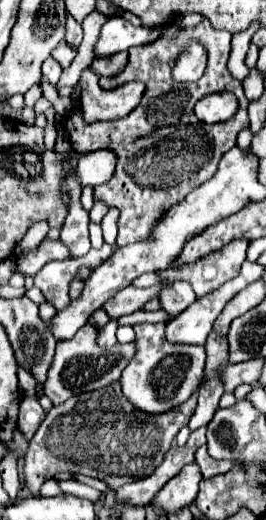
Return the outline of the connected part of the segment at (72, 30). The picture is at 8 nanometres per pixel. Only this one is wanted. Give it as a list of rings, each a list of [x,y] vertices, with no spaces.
[[[68,16],[68,22],[66,22],[66,42],[68,42],[74,50],[78,50],[80,42],[82,42],[82,26],[76,24],[70,16]]]

